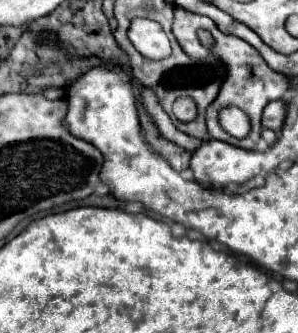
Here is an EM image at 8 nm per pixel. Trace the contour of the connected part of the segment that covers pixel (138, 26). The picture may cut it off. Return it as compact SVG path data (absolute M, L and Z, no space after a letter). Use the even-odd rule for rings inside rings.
M133 19L129 27L129 39L139 51L148 51L148 58L161 60L171 55L169 39L161 25L151 19Z

